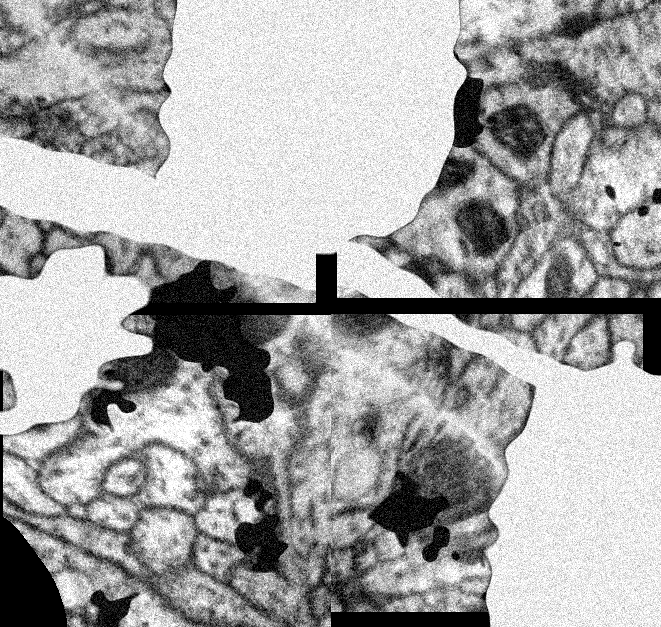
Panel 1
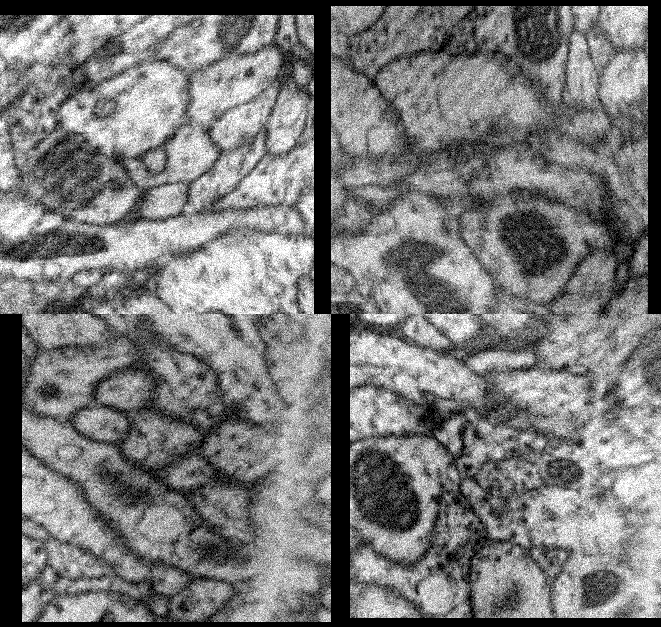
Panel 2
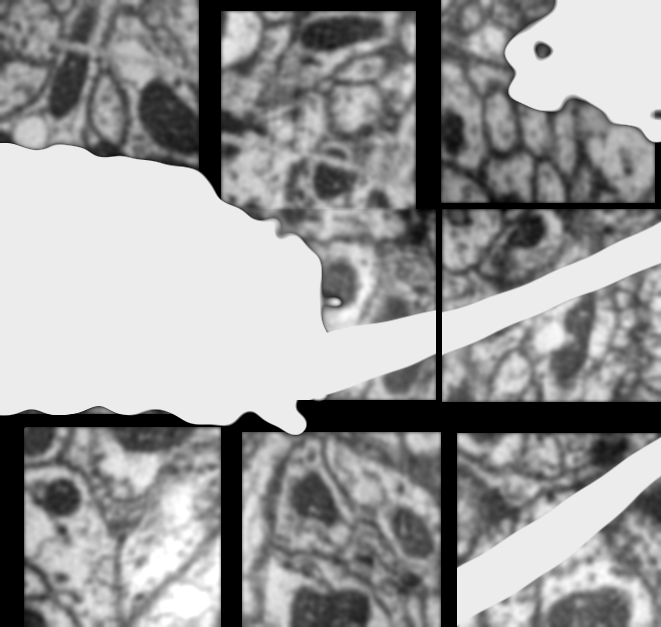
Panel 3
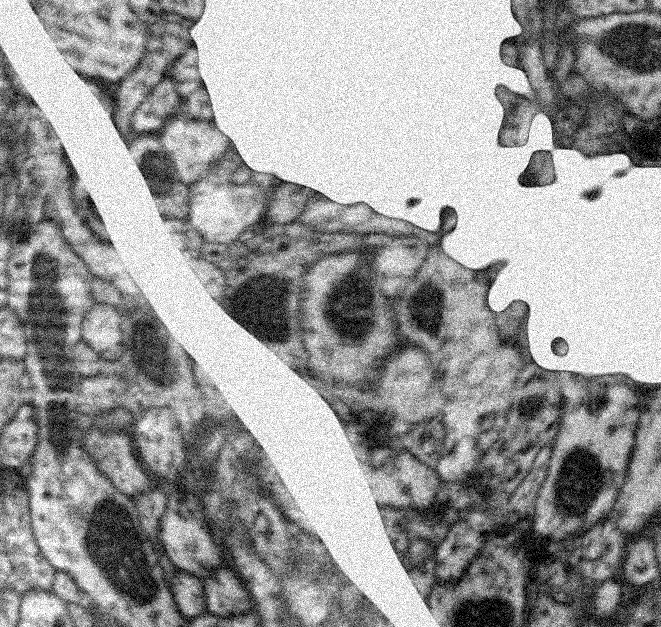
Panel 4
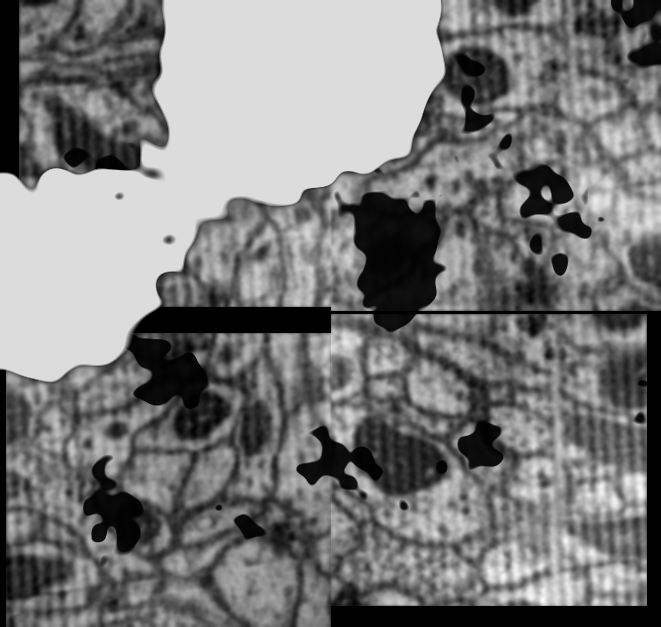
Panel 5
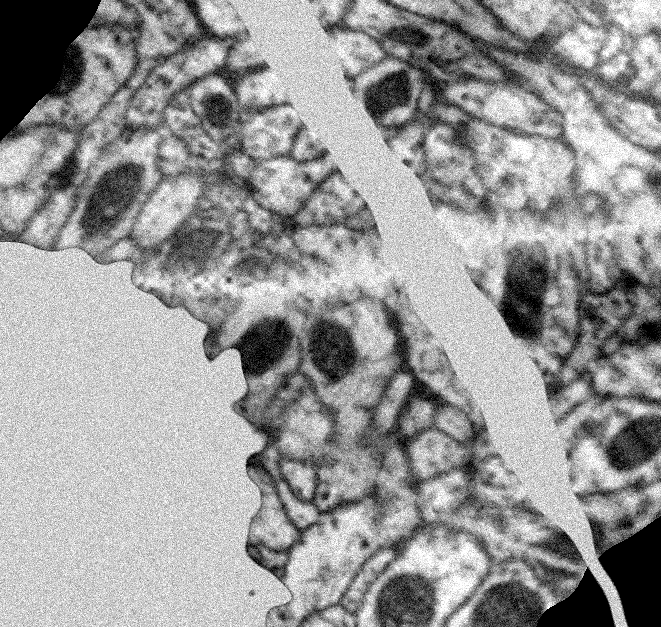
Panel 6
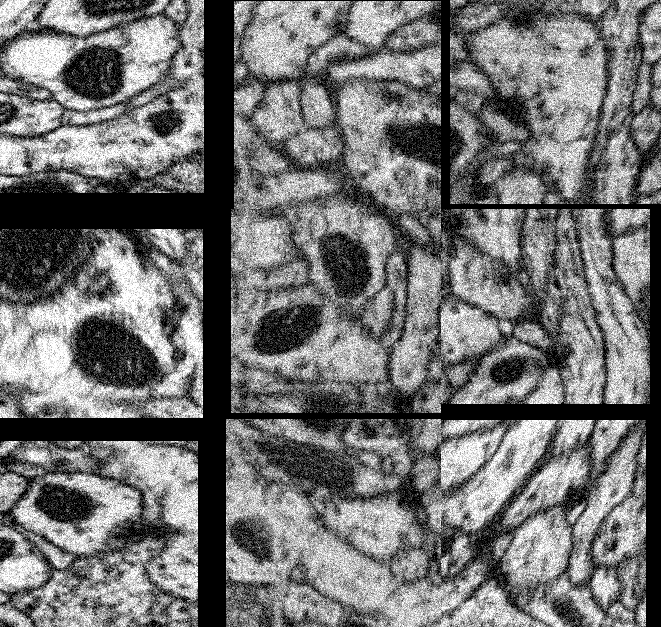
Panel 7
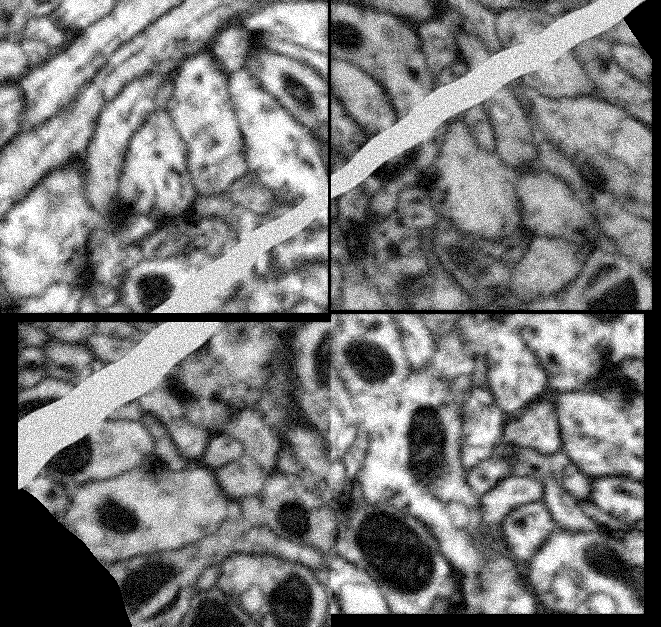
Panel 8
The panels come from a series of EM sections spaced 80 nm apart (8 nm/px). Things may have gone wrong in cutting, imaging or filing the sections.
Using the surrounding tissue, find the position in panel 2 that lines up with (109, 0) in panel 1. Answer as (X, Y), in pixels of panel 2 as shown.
(564, 361)

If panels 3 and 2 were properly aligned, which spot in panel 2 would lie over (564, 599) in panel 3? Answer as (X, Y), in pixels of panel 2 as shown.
(395, 455)

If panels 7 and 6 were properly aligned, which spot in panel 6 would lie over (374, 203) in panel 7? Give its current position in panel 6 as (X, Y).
(395, 340)

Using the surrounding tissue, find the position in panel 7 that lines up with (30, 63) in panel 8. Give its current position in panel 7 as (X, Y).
(644, 187)

